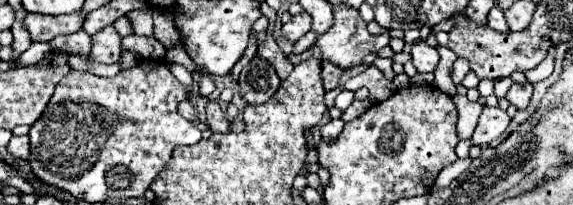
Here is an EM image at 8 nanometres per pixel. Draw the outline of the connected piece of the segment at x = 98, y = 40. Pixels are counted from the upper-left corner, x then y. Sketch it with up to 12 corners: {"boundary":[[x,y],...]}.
{"boundary":[[114,27],[92,35],[88,59],[112,65],[120,61],[120,35]]}

